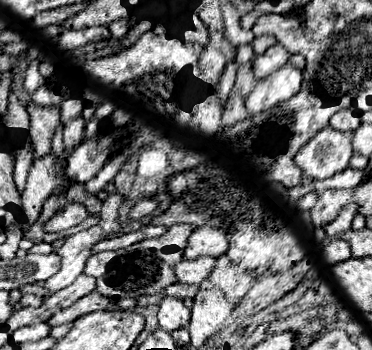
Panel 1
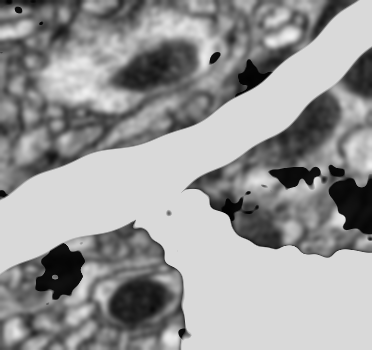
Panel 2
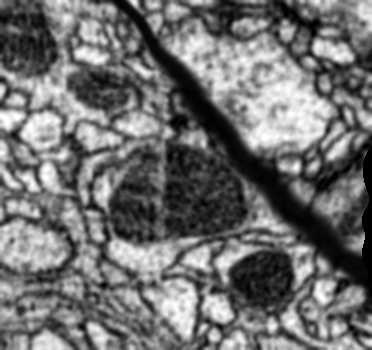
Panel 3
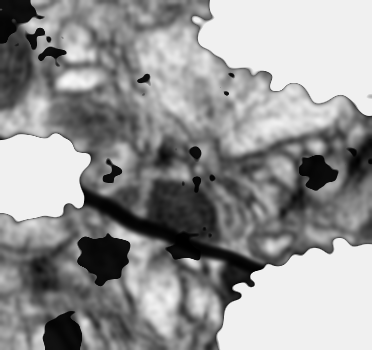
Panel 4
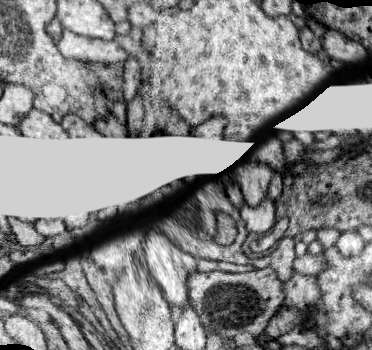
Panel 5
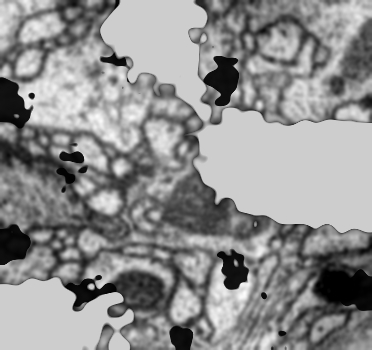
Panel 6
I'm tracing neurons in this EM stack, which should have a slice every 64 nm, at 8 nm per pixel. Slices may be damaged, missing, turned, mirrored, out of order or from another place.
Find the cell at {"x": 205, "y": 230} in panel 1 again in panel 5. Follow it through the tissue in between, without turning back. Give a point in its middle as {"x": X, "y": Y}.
{"x": 169, "y": 275}

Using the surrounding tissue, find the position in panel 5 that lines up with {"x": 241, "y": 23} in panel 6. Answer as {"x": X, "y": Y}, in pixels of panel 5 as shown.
{"x": 131, "y": 12}

